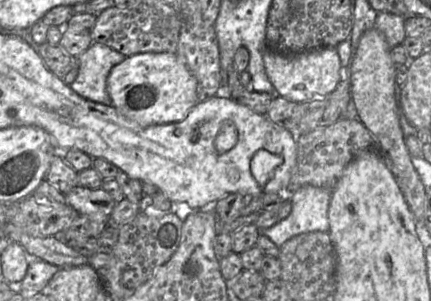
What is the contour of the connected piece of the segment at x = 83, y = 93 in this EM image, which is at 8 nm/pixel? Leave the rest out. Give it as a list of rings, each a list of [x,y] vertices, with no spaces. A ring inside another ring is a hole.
[[[93,42],[91,46],[74,58],[78,64],[78,75],[69,85],[81,97],[111,105],[107,90],[107,77],[111,69],[126,56],[105,44]]]

